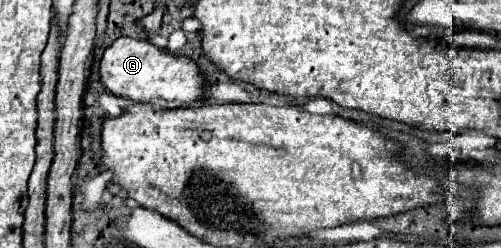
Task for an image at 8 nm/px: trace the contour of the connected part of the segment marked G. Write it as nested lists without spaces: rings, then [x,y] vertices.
[[[131,37],[115,39],[101,57],[101,83],[115,95],[135,103],[149,103],[163,109],[181,105],[193,105],[201,99],[201,87],[205,87],[197,65],[189,57],[175,57],[163,49]]]

